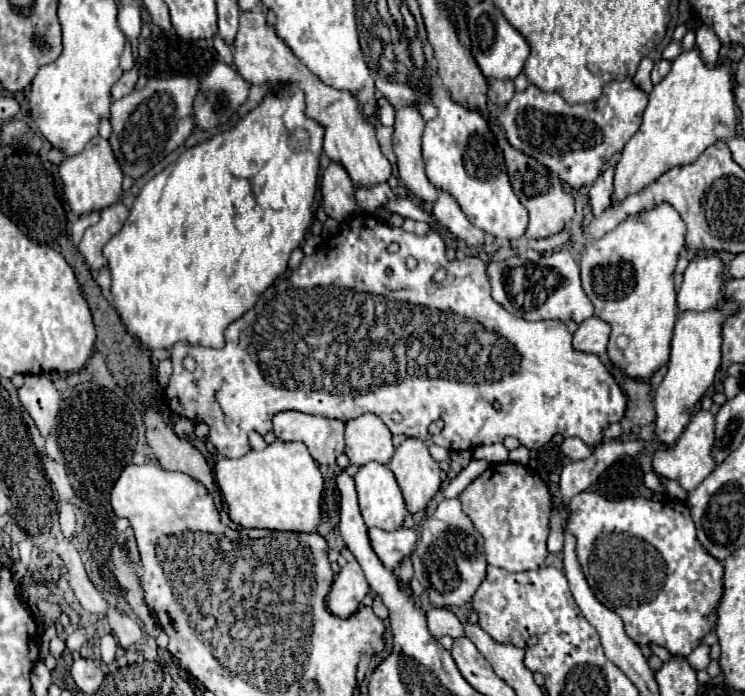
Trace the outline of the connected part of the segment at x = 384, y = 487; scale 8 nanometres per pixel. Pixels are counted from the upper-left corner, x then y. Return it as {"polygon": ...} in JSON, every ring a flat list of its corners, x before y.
{"polygon":[[367,463,359,469,359,473,355,475,355,485,357,485,357,495,359,495,359,507,361,507,361,515,365,519,365,525,377,527,381,531,395,531,403,525,403,519,407,517,407,509,405,509,405,501,401,495,401,489,395,481,393,471,387,465,381,463]]}

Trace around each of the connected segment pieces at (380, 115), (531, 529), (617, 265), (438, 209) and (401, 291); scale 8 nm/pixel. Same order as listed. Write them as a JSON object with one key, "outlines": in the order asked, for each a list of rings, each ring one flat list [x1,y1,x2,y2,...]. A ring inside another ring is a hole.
{"outlines":[[[382,97,377,100,377,111,376,117,385,126,393,126,395,120,395,111,393,106,389,103,387,99]],[[519,463,489,465,489,469,471,481,459,495,463,513,473,521,485,539,485,557,489,565,511,573,531,571,547,559,547,535,553,515,553,503,547,483,529,467]],[[663,201,653,209,645,209,633,217,625,217,625,221,621,221,621,225,617,225,613,231,605,233,601,239,591,241,579,257,583,289,595,305,595,315,611,325,611,339,607,347,609,359,635,379,649,379,661,365,669,361,673,325,679,313,675,301,673,271,677,265,677,257,685,247,685,233,687,227,681,215,673,209,673,205]],[[441,191,439,199,433,205,433,215,439,223,443,223,443,227,447,227,451,233,455,233,465,243,475,245,475,247,483,245,485,233,479,227,471,225,471,221,465,217,461,207,457,205,457,201,449,193]],[[353,217,351,221,347,221,341,229,341,233,337,237,333,237,327,247,323,247,319,253,303,257,301,265,291,271,287,277,287,289,285,295,261,295,261,301,255,303,253,309,249,309,243,317,239,317,237,321,233,321,227,329,225,329,225,347,223,349,209,349,209,347,201,347,201,345,189,345,189,343,177,343,171,349,171,361,173,361,173,377,169,381,169,385,165,387,165,399,167,405,173,413,191,419,193,423,207,423,209,425,209,441,215,445,217,453,223,457,241,457,245,453,251,451,251,445,247,441,247,433,249,431,257,431,259,435,267,435,271,431,271,417,279,411,287,411,287,409,295,409,301,413,315,413,315,415,323,415,323,417,335,417,341,421,353,419,357,415,363,413,375,413,377,417,381,417,385,421,385,425,391,429,391,433,397,435,407,435,407,437,417,437,423,439,427,445,441,445,447,447,451,451,461,451,461,449,475,449,479,445,491,445,491,443,501,443,505,437,517,437,521,445,529,447,529,449,541,449,545,443,549,443,553,439,553,435,561,433,563,437,579,437,585,445,589,445,591,449,595,449,601,441,605,441,605,429,609,429,611,423,619,423,625,413,627,413,627,393,625,389,619,387,617,379,611,375,611,371,603,365,603,361,597,355,587,355,587,353,577,353,571,345,571,333,567,331,563,321,525,321,525,319,517,319,513,317,503,305,497,305,497,301,493,301,491,297,491,289,489,289,489,275,485,273,485,263,479,257,465,257,463,261,447,261,445,257,445,243,441,239,441,235,431,229,431,233,427,237,417,237,413,233,407,233,403,229,395,229,395,227,387,227,385,223,373,219,373,217],[379,231,389,231,389,243,399,243,399,251,397,253,389,253,387,247,387,235,383,239,383,235],[407,257,415,257,417,259,417,267,413,271,407,269,405,261],[445,269,447,277,441,283,433,281,433,275],[419,307,427,307,431,309,431,317,419,317,421,311],[185,355,195,357,197,361,197,369,193,373,185,371,181,361],[499,401,501,411,495,411,493,403],[435,419,443,419,445,427,439,435,429,435,427,427,431,421]]]}

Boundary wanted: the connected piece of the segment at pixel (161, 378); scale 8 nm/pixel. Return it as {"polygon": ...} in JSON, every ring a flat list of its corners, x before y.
{"polygon":[[163,359,163,361,157,363,157,381,159,381,159,385,165,387,169,377,171,377,171,361]]}

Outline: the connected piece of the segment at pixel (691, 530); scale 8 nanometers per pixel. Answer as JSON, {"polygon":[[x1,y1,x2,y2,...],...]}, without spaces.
{"polygon":[[585,491,573,497,571,517,567,531,577,537,577,557,583,573,593,589,595,597,615,611,623,623,627,635,637,645,659,645,673,655,687,657,701,639,713,629,713,609,719,607,723,597,723,565,697,541,697,531,689,509,681,501,653,501,645,497,627,497,621,501,609,501,595,491]]}

